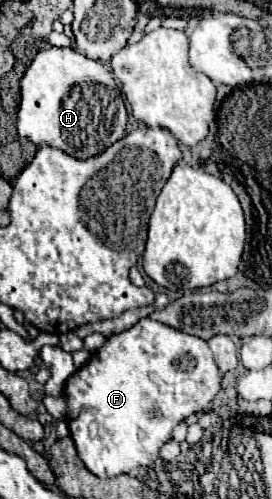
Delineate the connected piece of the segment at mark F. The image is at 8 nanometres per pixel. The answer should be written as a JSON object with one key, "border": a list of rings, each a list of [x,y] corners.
{"border":[[[141,318],[129,330],[109,336],[105,344],[91,354],[89,362],[69,376],[63,386],[63,396],[67,400],[65,422],[79,458],[87,470],[99,478],[113,478],[139,466],[151,466],[159,458],[161,446],[171,440],[173,428],[191,414],[209,408],[209,402],[221,390],[219,382],[219,368],[213,360],[208,341],[157,320]]]}

